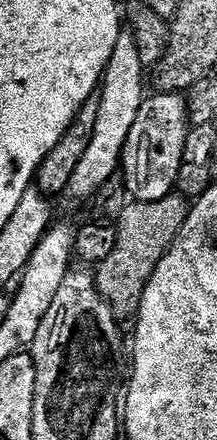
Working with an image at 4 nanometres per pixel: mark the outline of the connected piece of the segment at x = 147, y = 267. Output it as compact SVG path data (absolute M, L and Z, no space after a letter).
M174 191L169 196L158 201L133 201L129 203L120 218L115 221L117 238L115 239L115 251L101 264L96 266L95 280L97 290L104 295L105 300L113 309L118 322L132 322L138 311L141 309L141 300L145 294L147 283L155 271L155 267L167 255L167 251L181 236L181 228L189 218L191 208L190 198L182 196L181 193Z

